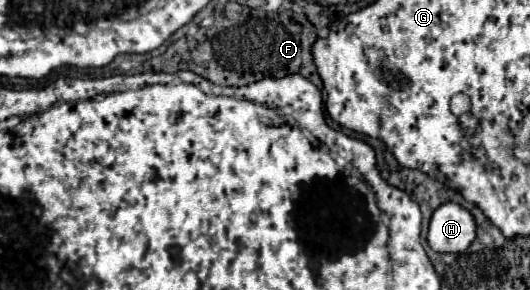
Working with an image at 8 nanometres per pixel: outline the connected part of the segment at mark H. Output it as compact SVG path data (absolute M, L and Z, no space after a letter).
M447 202L433 212L427 240L435 252L465 252L475 238L475 218L463 206Z

